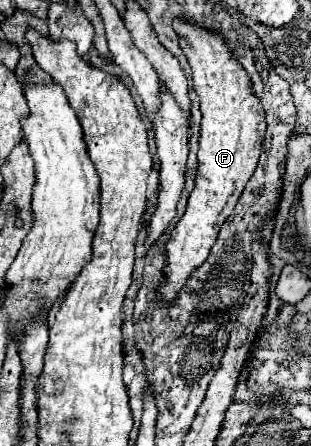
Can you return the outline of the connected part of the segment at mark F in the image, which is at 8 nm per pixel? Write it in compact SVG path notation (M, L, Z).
M175 21L175 31L181 35L181 47L183 47L183 53L191 65L191 71L193 71L193 89L199 95L203 119L201 119L201 137L199 137L199 151L197 151L199 167L197 167L197 177L195 177L195 189L189 195L185 215L175 225L171 239L165 245L165 249L167 249L167 267L165 267L167 283L161 287L161 297L167 301L175 299L177 291L189 279L191 271L197 269L207 259L223 221L233 211L239 195L243 193L245 183L249 181L249 177L251 177L251 173L259 161L261 141L265 137L265 127L267 127L265 125L265 111L263 111L259 99L253 95L249 75L231 57L231 51L225 45L223 37L209 33L205 29L199 29L195 25L189 25L187 21Z

